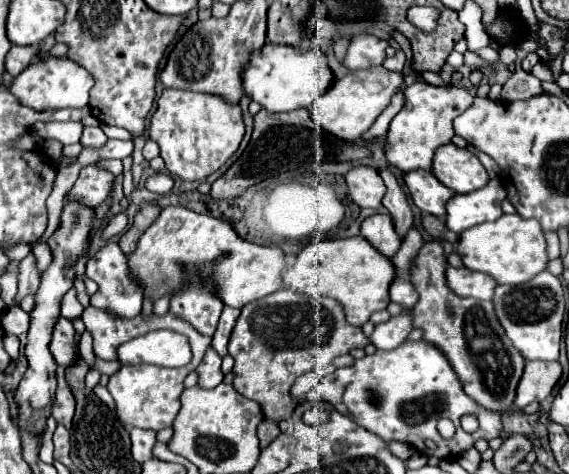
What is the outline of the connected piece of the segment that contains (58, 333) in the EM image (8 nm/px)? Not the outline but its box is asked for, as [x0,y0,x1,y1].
[50,317,80,367]

